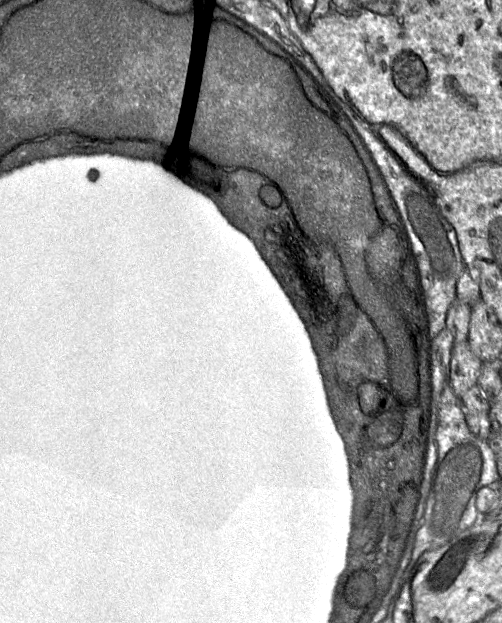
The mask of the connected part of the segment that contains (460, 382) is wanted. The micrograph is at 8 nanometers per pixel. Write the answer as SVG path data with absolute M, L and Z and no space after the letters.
M467 341L454 342L451 350L450 379L457 397L462 397L477 384L482 362Z

